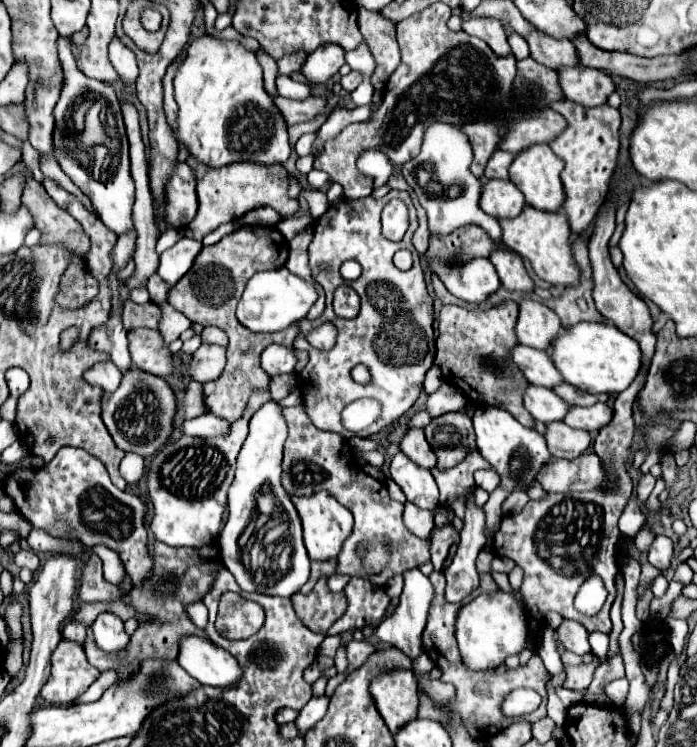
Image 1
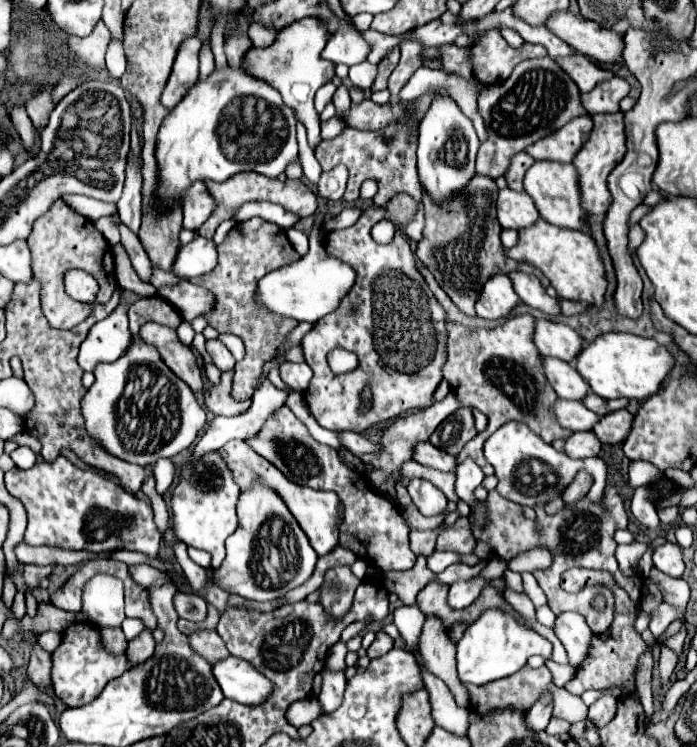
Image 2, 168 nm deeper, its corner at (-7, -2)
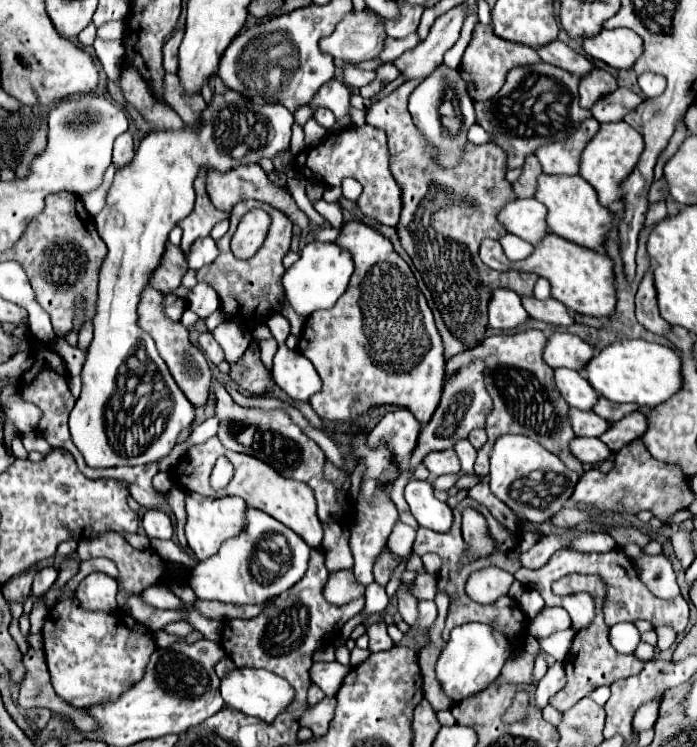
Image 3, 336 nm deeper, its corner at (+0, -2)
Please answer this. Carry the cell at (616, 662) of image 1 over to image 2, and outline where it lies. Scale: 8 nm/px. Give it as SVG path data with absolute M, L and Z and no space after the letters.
M602 696L596 704L590 706L588 720L594 722L596 726L606 726L616 714L616 698L612 696Z

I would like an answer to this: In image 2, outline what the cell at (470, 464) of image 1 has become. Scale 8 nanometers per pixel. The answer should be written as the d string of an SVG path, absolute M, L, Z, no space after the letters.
M530 314L516 316L492 330L468 330L452 322L446 322L446 328L450 332L450 338L444 380L450 384L454 396L462 406L478 408L488 416L488 428L468 442L468 446L458 454L458 462L470 456L476 460L476 464L484 470L486 476L494 474L494 468L484 462L482 446L486 438L490 438L490 434L498 430L498 426L510 420L526 424L548 444L558 438L566 440L572 434L572 430L562 428L554 418L554 402L558 400L558 396L542 374L542 356L534 346L534 318Z

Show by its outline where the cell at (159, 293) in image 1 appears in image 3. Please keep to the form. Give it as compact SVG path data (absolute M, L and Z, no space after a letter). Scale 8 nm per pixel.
M197 284L195 288L191 288L185 300L187 300L187 308L193 310L199 318L211 316L221 306L215 290L211 290L211 286L205 286L205 284Z

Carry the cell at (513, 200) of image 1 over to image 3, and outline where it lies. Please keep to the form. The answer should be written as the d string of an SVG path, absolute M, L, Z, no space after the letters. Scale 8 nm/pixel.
M517 198L517 200L507 202L499 210L497 220L505 226L507 232L535 244L539 238L543 238L543 234L547 234L545 214L547 214L547 208L539 200Z

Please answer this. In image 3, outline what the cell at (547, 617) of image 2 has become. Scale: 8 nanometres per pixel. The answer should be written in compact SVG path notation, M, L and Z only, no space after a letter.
M525 590L525 594L519 598L519 606L521 606L521 610L523 610L523 614L529 618L529 620L533 620L541 610L543 610L543 598L541 598L541 594L539 592L535 592L535 590Z

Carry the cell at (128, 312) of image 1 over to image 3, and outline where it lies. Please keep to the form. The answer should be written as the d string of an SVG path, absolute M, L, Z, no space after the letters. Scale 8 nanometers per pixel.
M167 294L165 300L163 300L163 310L165 310L165 314L167 314L169 320L179 322L179 318L181 318L181 314L185 310L185 300L183 298L177 298L173 294Z

